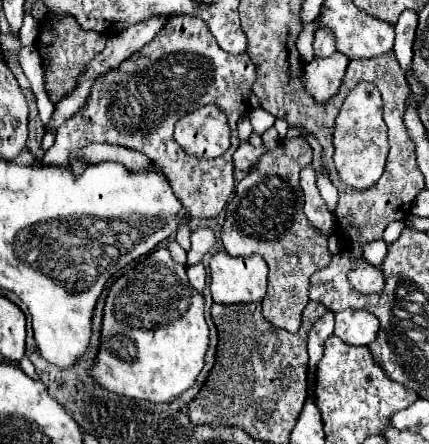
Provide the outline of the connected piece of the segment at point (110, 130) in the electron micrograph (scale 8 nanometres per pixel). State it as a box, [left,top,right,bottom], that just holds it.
[40,16,256,220]

